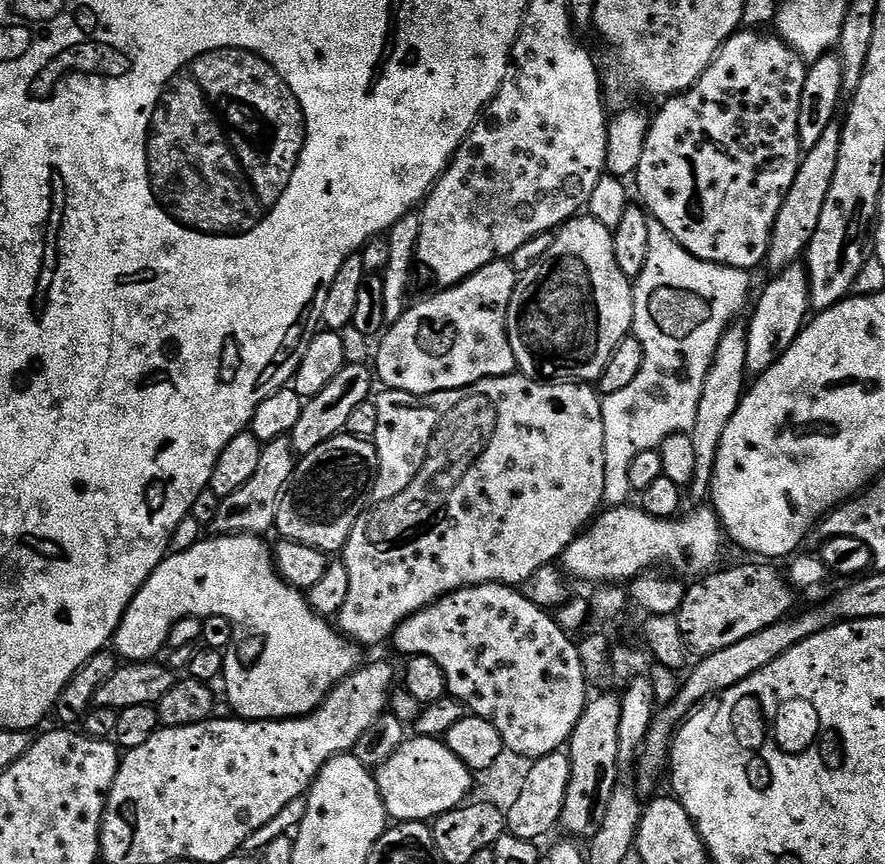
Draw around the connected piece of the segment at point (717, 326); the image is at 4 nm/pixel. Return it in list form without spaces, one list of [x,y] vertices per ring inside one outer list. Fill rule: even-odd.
[[[649,219],[650,254],[646,254],[646,266],[640,276],[635,277],[634,322],[632,332],[644,351],[642,370],[638,378],[630,382],[618,394],[610,394],[602,403],[602,422],[606,430],[606,490],[604,504],[624,506],[633,495],[628,471],[630,462],[642,454],[642,450],[659,449],[667,438],[680,433],[691,433],[695,424],[696,402],[702,398],[703,383],[711,368],[719,340],[744,307],[747,309],[748,291],[752,280],[742,268],[727,268],[721,264],[711,264],[690,254],[662,226],[662,222]]]

